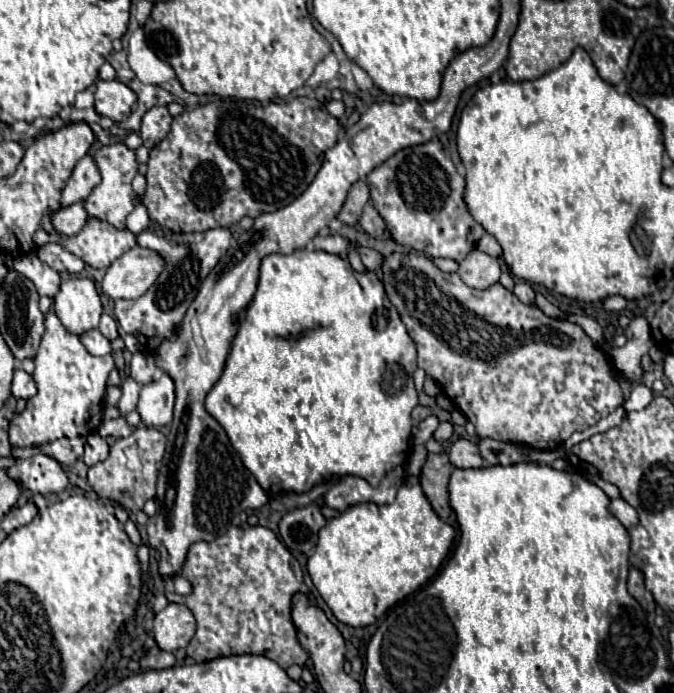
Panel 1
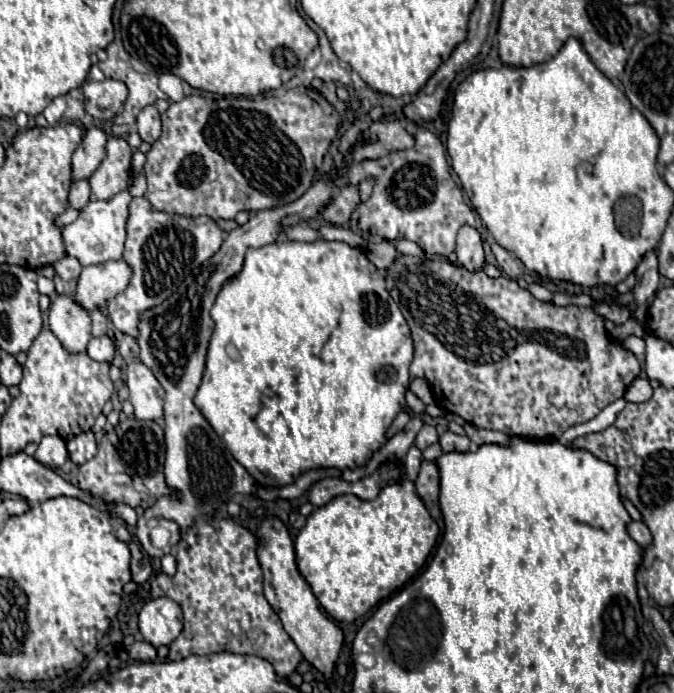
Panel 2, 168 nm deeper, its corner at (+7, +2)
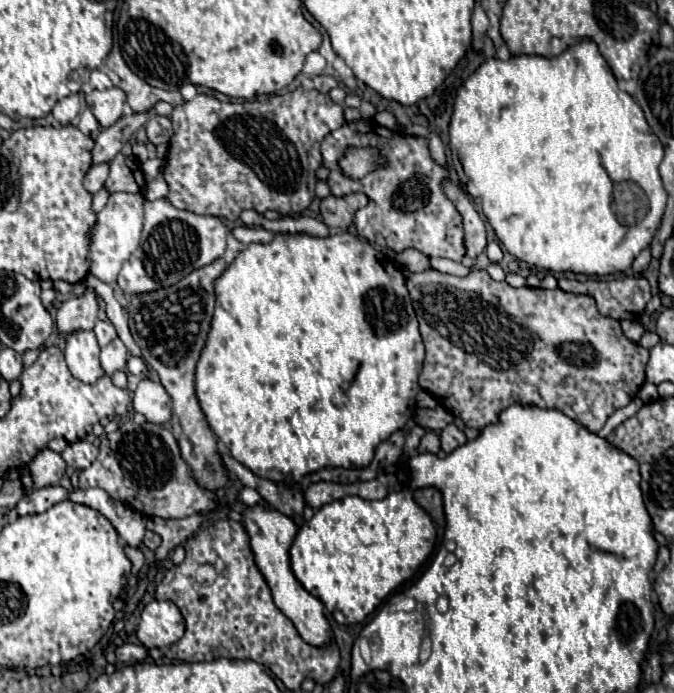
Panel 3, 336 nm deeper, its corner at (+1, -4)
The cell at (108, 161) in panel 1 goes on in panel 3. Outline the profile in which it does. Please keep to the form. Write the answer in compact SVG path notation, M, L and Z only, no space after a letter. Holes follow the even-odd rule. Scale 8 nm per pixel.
M120 154L118 158L114 158L110 162L110 174L108 174L108 180L104 186L110 194L114 194L114 192L140 192L140 190L144 190L146 180L142 176L140 166L132 158Z

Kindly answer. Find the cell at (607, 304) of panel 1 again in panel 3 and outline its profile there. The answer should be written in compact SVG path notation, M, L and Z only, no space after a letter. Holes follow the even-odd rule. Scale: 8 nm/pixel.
M650 246L644 249L634 260L632 269L636 275L642 275L648 268L648 264L651 261Z

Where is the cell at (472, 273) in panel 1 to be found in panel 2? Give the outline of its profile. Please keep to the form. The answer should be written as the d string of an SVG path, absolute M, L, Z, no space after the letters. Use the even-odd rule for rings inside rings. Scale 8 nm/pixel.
M462 226L456 238L456 256L458 262L468 270L480 270L484 266L484 248L482 238L476 228Z

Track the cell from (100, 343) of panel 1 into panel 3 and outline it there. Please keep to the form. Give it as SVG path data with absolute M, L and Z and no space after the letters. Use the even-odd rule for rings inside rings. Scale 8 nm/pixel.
M120 338L112 340L108 346L102 348L100 362L108 376L112 376L116 370L126 370L126 346Z

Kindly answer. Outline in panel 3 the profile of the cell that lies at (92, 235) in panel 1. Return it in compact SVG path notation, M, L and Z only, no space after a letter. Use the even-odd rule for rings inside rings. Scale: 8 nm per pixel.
M118 192L112 194L106 202L106 206L98 212L94 228L90 228L90 246L88 246L88 260L90 268L88 274L96 276L98 280L106 284L116 284L118 270L122 262L138 248L140 242L140 232L142 232L142 204L144 196L142 194L128 194L128 192Z

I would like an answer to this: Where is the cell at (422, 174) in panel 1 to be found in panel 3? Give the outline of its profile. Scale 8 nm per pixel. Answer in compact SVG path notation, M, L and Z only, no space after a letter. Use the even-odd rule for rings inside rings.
M374 120L346 122L342 128L330 132L322 142L324 166L330 168L330 188L334 196L350 192L364 192L370 202L356 212L356 230L360 238L366 238L374 246L390 248L394 252L416 248L424 256L442 256L460 262L464 256L462 242L462 216L454 202L444 192L442 182L450 176L446 166L434 162L428 150L428 138L414 138L380 126ZM348 148L378 148L380 158L386 160L376 172L366 174L362 180L352 180L338 166L338 158Z

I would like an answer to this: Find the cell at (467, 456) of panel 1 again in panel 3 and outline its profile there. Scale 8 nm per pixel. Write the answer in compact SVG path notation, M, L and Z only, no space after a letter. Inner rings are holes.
M448 424L448 426L442 430L440 440L442 440L442 450L444 450L446 454L454 452L458 446L464 446L464 444L468 442L468 438L464 436L464 432L460 432L460 430L456 428L456 424Z

